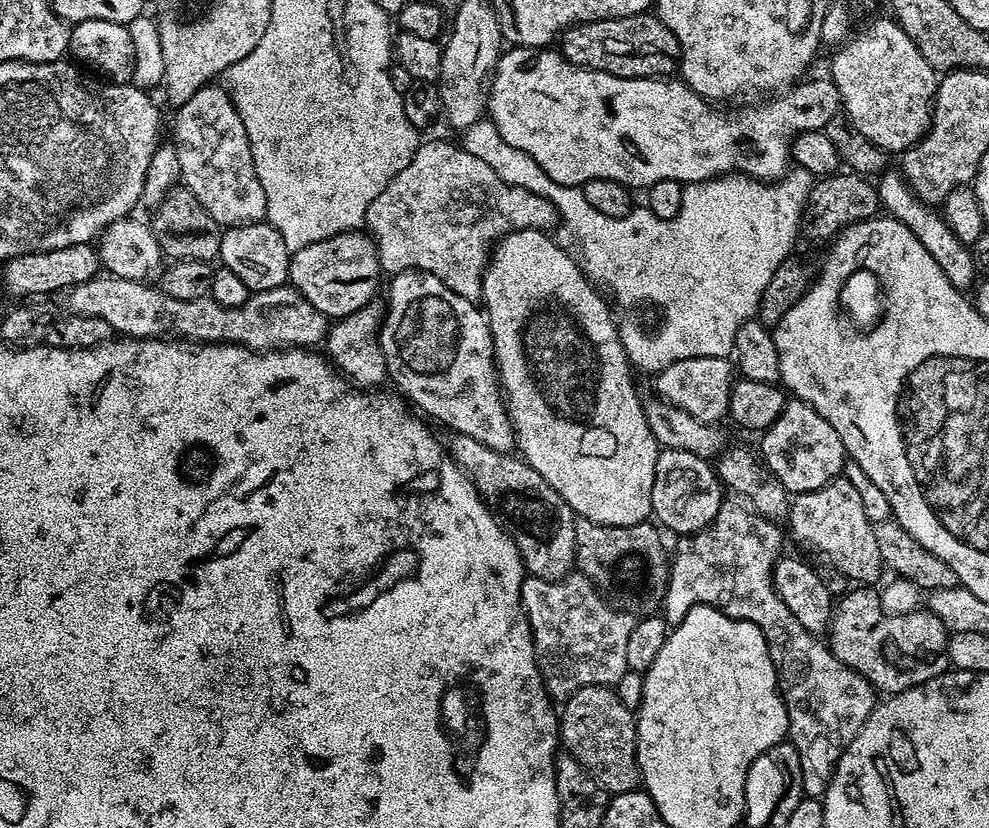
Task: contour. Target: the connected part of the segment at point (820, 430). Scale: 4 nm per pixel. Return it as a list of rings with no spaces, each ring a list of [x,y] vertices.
[[[789,399],[782,414],[778,414],[774,423],[764,429],[759,440],[758,452],[764,468],[789,494],[813,492],[843,473],[846,453],[842,438],[838,438],[838,430],[834,430],[834,426],[830,426],[830,422],[822,418],[822,414],[818,414],[801,400]]]

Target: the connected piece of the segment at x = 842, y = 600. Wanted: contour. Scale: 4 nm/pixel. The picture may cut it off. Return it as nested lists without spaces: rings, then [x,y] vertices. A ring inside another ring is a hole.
[[[856,586],[835,601],[826,631],[826,643],[842,663],[866,677],[873,688],[891,694],[924,684],[949,671],[949,635],[944,623],[933,612],[917,610],[904,615],[889,615],[880,604],[880,592],[875,587]]]

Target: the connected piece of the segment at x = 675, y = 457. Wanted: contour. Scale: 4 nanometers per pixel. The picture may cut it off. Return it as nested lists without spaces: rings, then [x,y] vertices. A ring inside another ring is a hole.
[[[664,448],[658,454],[654,466],[654,490],[652,491],[652,516],[681,537],[701,532],[711,524],[722,503],[722,483],[713,465],[703,456],[695,456],[686,450]]]

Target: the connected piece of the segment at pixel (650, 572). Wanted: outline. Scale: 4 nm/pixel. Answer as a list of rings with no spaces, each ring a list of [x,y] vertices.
[[[589,520],[576,521],[575,567],[579,575],[591,580],[601,593],[629,596],[644,614],[655,613],[661,607],[670,571],[670,552],[664,549],[661,529],[650,525],[645,522],[634,526],[606,526]]]

